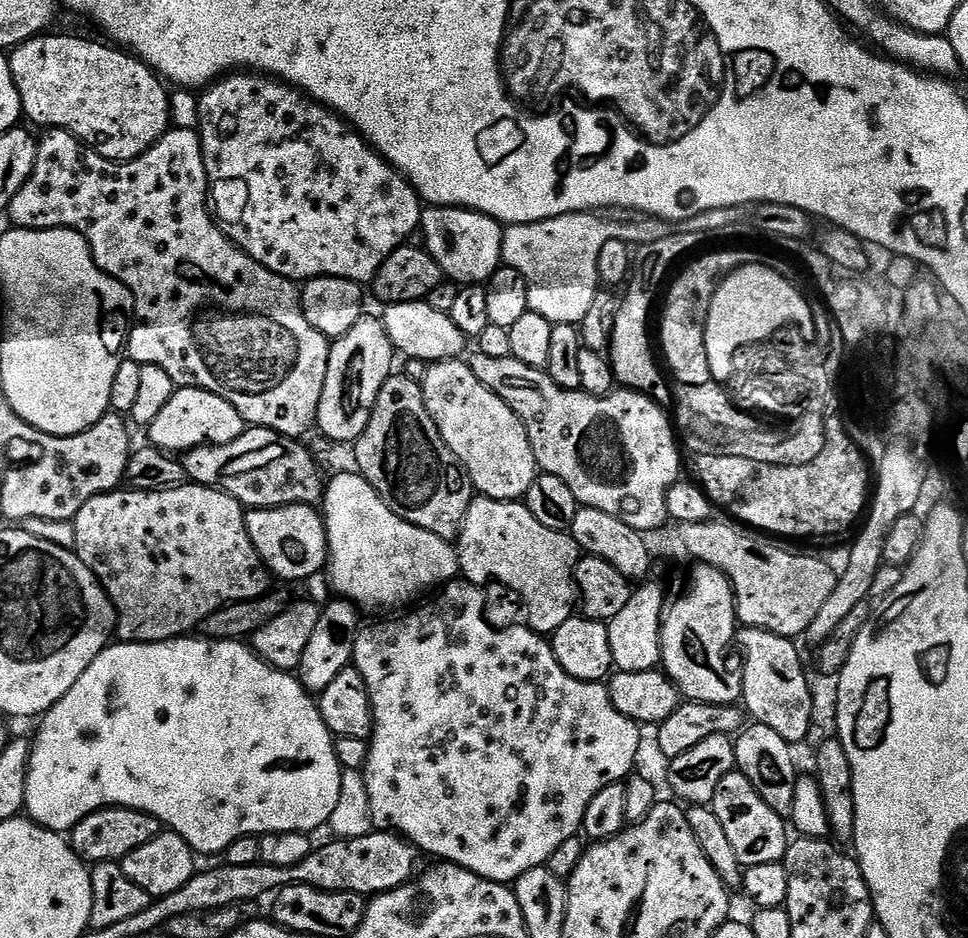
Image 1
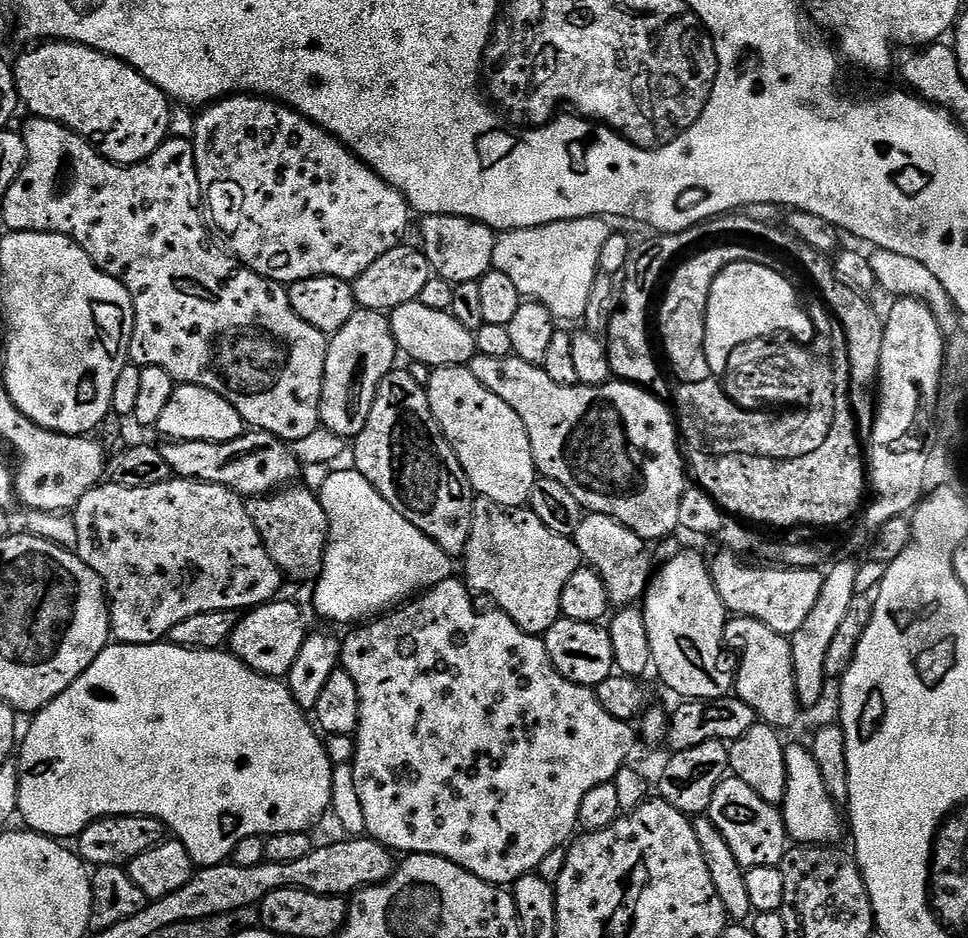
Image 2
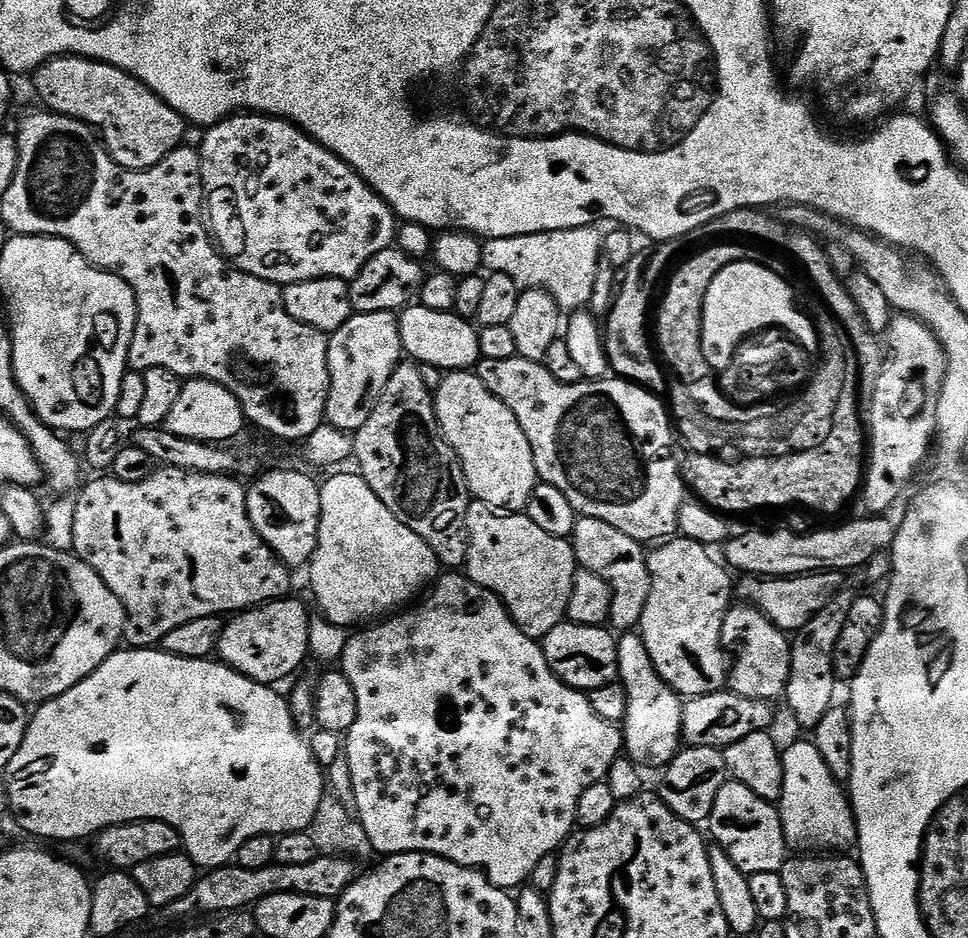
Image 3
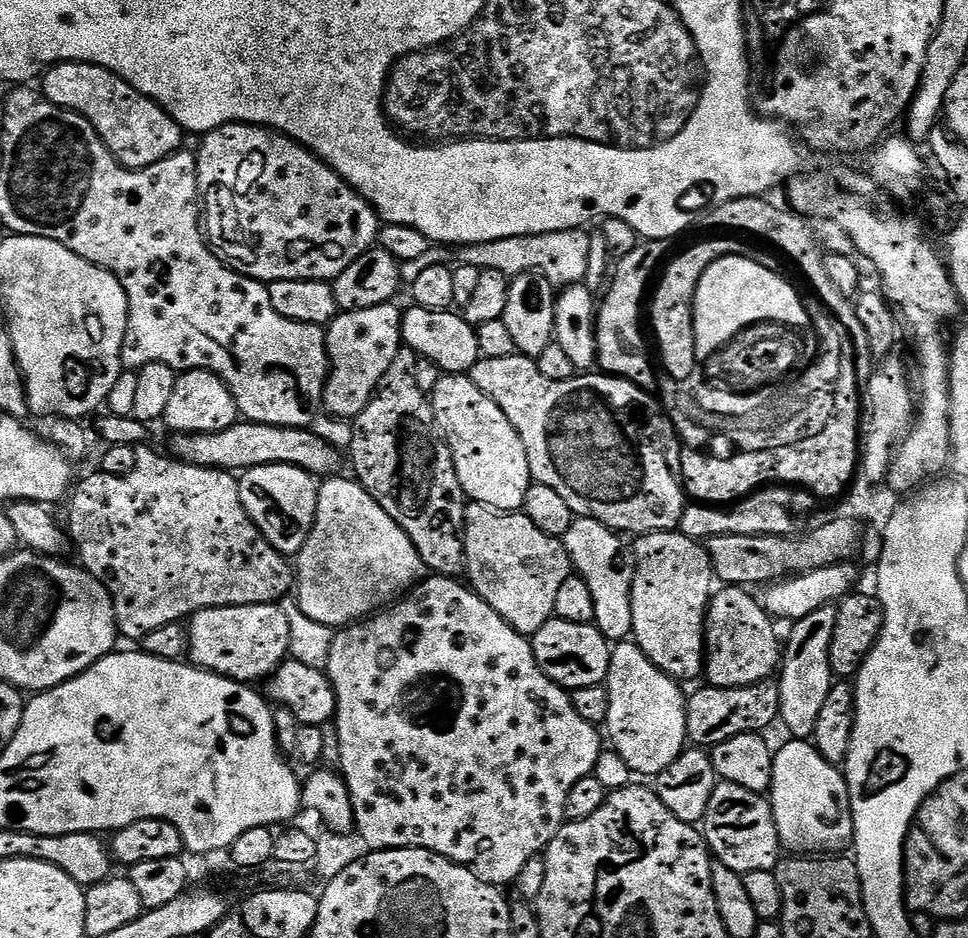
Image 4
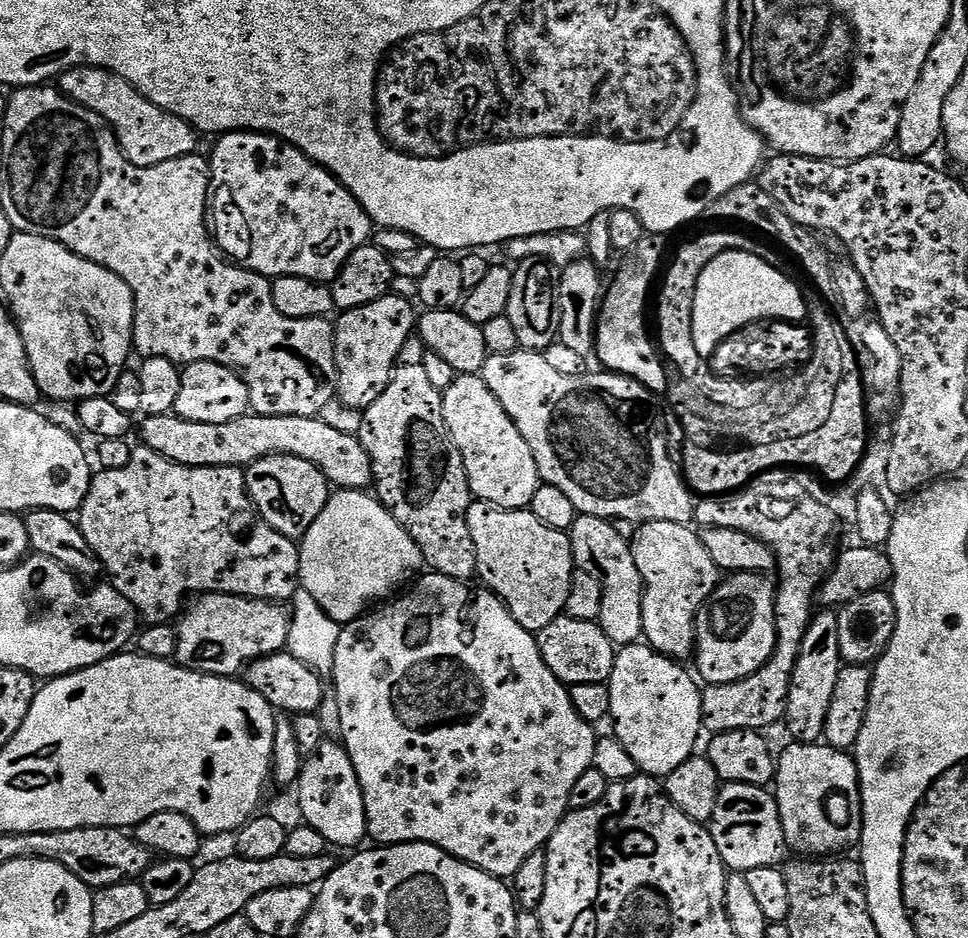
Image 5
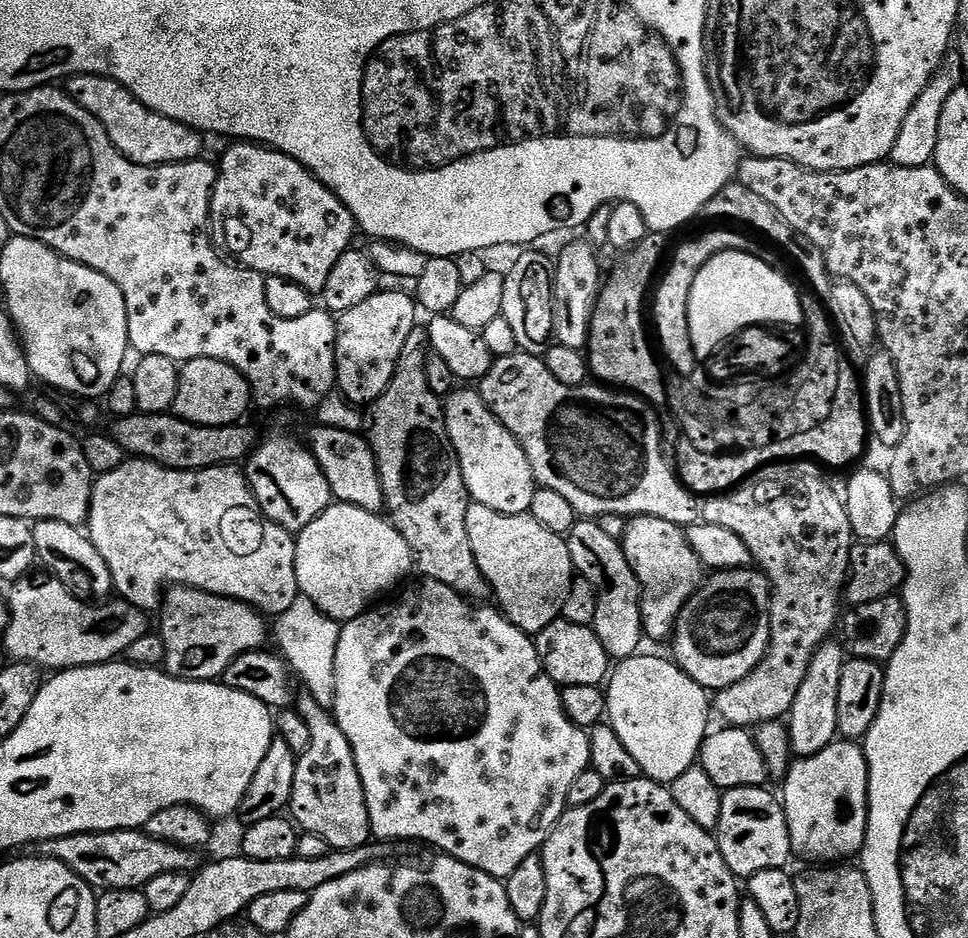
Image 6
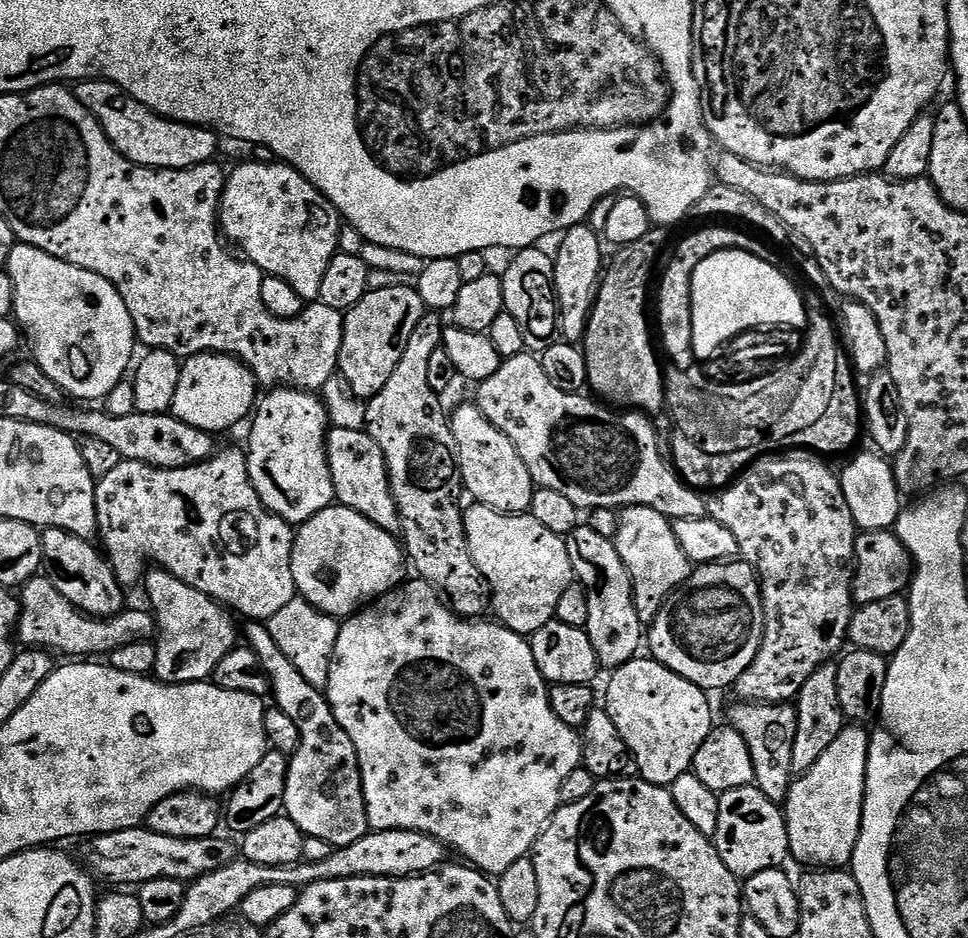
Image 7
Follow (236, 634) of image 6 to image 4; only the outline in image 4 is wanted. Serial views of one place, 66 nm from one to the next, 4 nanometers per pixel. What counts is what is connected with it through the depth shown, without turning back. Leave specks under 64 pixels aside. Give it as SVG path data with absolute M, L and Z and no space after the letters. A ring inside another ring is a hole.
M231 604L225 608L204 608L191 617L188 631L187 659L206 672L216 672L231 680L241 682L263 681L272 675L285 660L289 659L292 642L290 638L291 615L274 604Z

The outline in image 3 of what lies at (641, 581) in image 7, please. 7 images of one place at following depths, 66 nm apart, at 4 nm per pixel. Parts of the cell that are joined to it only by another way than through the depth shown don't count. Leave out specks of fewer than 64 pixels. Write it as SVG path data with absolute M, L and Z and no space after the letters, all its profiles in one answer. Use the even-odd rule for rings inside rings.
M669 538L653 548L656 549L647 553L652 585L638 625L638 635L644 639L650 662L657 674L681 697L705 696L721 691L730 680L730 664L727 659L724 661L726 646L720 640L724 616L734 600L734 580L732 584L728 577L729 569L719 559L716 561L705 545L693 540Z

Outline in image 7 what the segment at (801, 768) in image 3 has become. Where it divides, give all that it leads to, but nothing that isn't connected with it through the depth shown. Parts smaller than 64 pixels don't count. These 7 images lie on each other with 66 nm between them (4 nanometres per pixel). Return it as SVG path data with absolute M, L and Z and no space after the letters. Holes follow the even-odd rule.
M845 726L830 742L826 754L810 766L806 773L797 775L788 789L786 801L786 819L788 821L788 850L791 859L806 865L812 870L843 869L851 865L852 855L858 846L860 827L862 826L862 810L864 809L864 783L868 773L869 729L864 726Z

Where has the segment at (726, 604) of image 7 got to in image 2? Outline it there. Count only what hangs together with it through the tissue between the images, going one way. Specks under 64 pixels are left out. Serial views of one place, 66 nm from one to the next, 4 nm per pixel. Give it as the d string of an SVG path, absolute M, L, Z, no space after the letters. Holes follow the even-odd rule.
M749 616L729 619L724 634L728 638L737 636L744 643L740 669L737 667L734 672L735 695L746 702L746 706L753 708L763 723L771 724L777 730L790 727L802 713L800 694L796 690L791 639Z

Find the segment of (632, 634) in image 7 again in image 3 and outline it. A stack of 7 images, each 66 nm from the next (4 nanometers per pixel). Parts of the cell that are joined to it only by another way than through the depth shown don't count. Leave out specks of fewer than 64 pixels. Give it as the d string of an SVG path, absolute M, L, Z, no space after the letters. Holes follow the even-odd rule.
M580 516L577 519L576 529L572 531L570 539L576 549L577 565L583 571L592 572L612 585L611 627L624 628L620 630L635 629L642 618L642 610L646 606L646 598L652 585L645 545L622 534L622 530L614 530L614 526L589 516Z

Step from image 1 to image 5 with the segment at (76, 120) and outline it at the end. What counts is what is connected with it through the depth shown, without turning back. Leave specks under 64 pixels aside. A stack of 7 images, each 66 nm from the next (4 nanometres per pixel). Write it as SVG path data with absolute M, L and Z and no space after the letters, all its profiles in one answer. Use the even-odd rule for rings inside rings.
M71 68L69 72L63 72L58 77L58 87L61 93L73 100L75 104L81 104L86 110L90 110L104 119L105 124L116 135L116 143L119 144L124 157L134 166L139 168L158 166L162 162L170 162L174 158L191 156L197 151L198 133L191 124L187 124L182 118L154 106L154 102L150 102L142 94L138 94L134 90L134 86L130 86L130 82L126 82L126 78L118 78L118 74L114 74L110 70Z

